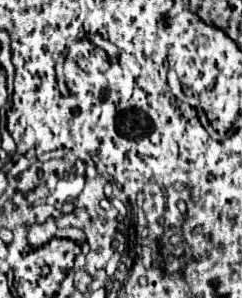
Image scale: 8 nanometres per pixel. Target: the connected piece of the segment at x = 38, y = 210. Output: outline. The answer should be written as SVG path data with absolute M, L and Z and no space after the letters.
M48 203L34 206L34 210L35 210L36 222L38 223L45 222L46 219L50 217L50 215L55 220L58 220L62 217L61 214L59 214L59 211L54 206L50 207L50 204Z

